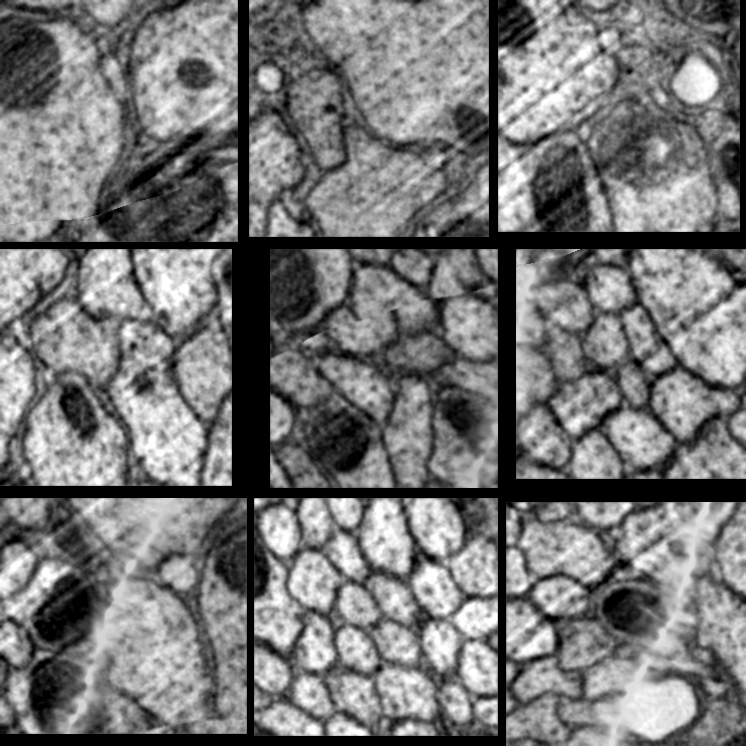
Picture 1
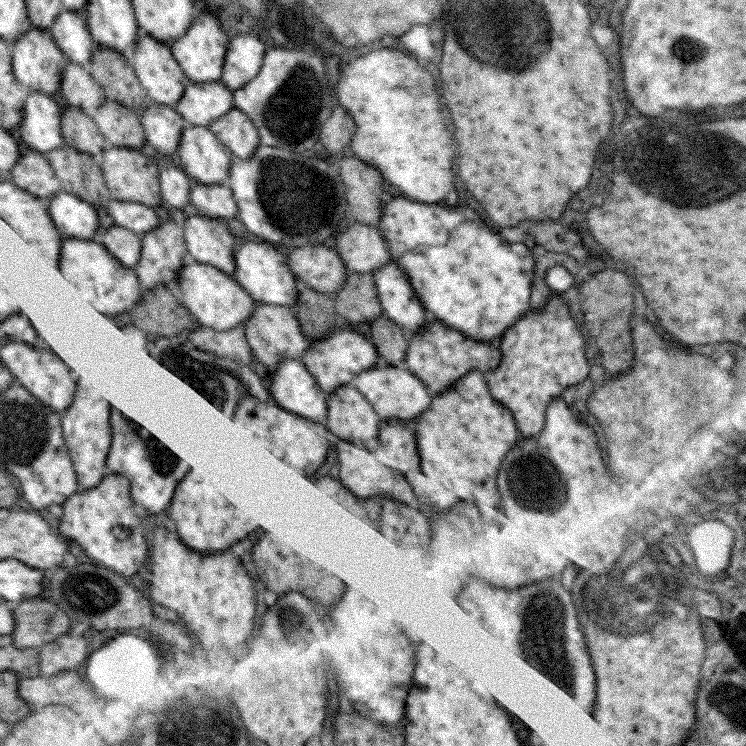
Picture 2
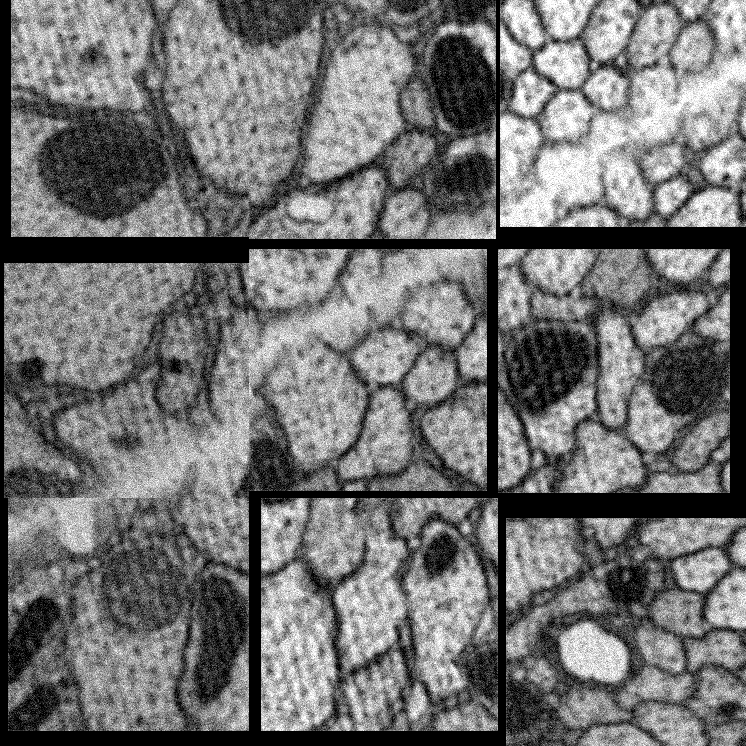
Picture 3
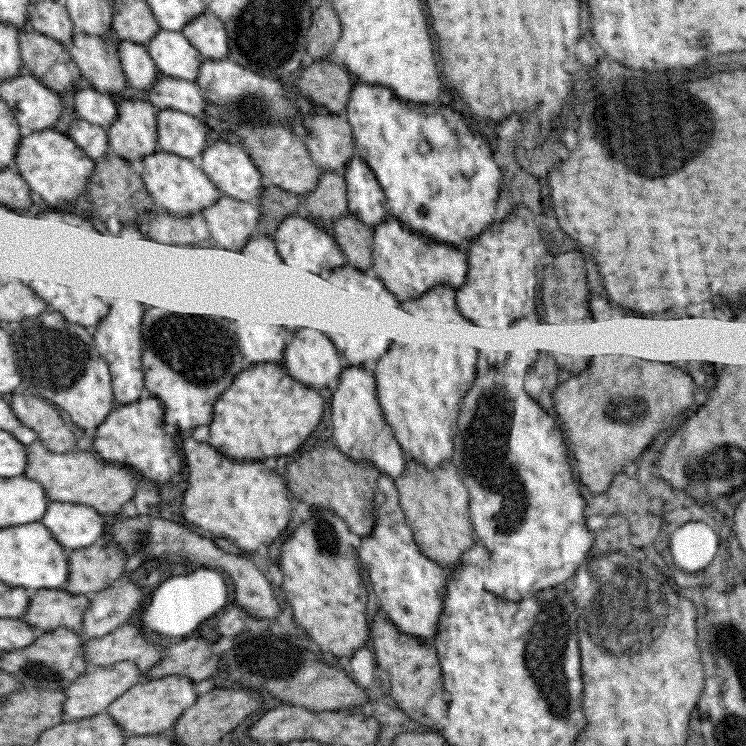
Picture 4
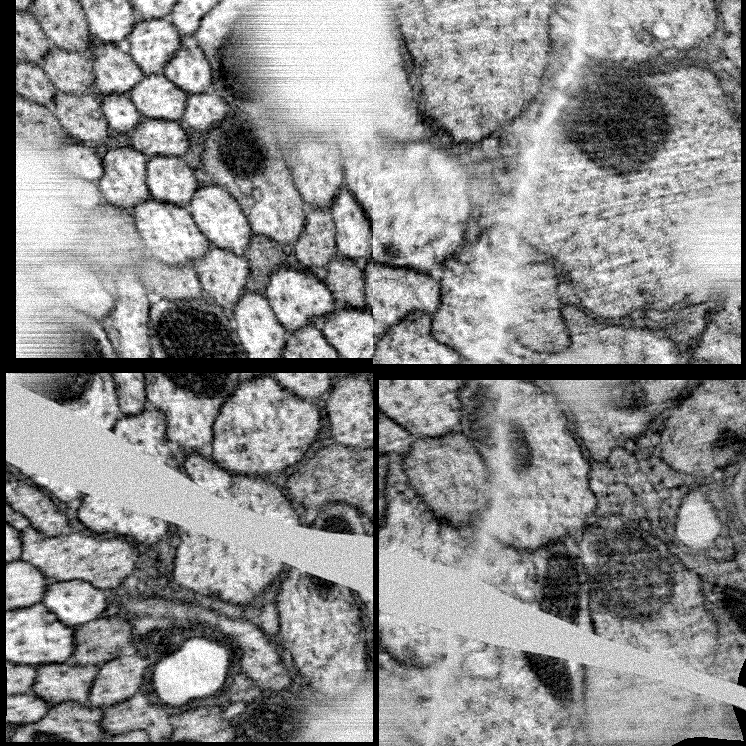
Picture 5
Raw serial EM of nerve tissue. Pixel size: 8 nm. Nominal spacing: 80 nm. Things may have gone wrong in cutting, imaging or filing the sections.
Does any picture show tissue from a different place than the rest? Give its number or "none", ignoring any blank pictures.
none

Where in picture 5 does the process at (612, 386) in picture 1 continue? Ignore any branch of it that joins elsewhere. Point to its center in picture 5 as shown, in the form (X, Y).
(299, 300)

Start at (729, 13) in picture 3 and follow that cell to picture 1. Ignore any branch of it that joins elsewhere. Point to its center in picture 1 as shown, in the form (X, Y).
(311, 581)

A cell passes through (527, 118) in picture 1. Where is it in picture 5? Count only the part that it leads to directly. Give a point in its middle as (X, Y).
(528, 474)

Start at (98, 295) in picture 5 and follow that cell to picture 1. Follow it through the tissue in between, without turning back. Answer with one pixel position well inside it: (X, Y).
(363, 386)

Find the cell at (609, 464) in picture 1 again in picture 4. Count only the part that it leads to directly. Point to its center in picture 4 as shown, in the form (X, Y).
(309, 359)

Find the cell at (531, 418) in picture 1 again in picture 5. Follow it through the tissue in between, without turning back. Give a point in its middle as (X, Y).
(262, 339)

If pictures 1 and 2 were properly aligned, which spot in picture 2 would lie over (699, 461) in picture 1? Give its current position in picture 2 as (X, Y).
(458, 428)

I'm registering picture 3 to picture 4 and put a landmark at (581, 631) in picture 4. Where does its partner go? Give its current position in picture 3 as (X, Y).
(190, 596)

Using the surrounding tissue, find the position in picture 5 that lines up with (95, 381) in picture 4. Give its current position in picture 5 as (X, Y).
(101, 399)

